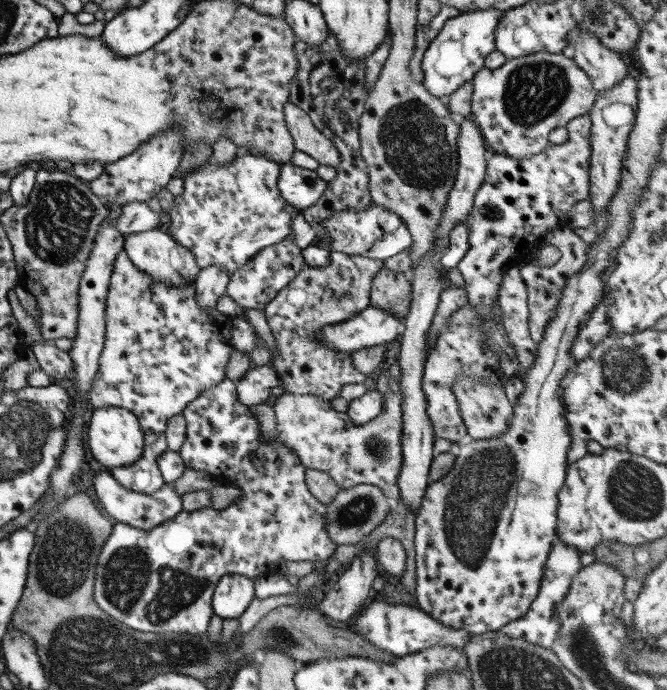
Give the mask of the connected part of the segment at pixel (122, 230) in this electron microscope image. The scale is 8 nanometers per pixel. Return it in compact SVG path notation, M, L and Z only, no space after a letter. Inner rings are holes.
M128 202L121 209L122 213L114 222L114 227L123 237L132 232L153 229L159 222L158 214L153 213L145 202Z

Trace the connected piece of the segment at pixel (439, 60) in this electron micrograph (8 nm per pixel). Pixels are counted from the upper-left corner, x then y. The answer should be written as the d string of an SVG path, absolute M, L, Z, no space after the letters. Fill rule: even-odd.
M487 8L459 13L448 18L433 40L423 51L420 67L424 88L434 97L446 100L460 84L472 80L475 73L483 68L484 58L494 50L494 30L502 11Z

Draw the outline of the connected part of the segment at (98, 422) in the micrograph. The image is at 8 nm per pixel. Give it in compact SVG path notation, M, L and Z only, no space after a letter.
M117 407L91 408L87 413L85 449L107 470L127 466L139 460L143 452L143 441L143 432L141 432L138 420L128 410Z

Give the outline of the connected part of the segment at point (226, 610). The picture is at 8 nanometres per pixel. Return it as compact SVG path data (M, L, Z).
M223 575L211 598L212 614L221 619L238 619L255 598L253 580L241 575Z

